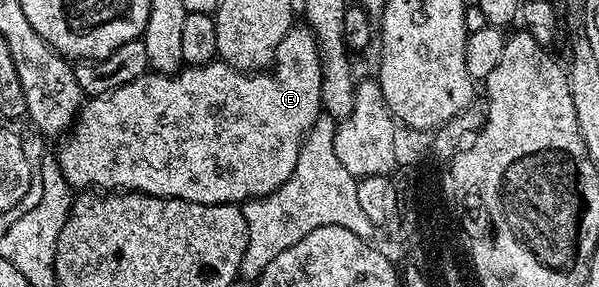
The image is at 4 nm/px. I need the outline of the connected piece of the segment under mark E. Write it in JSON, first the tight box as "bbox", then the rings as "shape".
{"bbox":[57,25,324,205],"shape":[[[292,25],[277,45],[275,62],[266,73],[238,71],[228,63],[212,61],[200,67],[184,66],[174,73],[148,73],[108,95],[88,98],[66,136],[67,143],[59,147],[57,162],[72,189],[139,191],[205,205],[240,205],[248,199],[264,199],[294,172],[303,141],[324,110],[321,81],[314,33],[306,25]]]}

